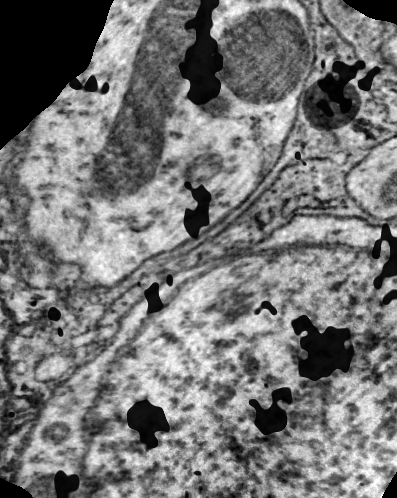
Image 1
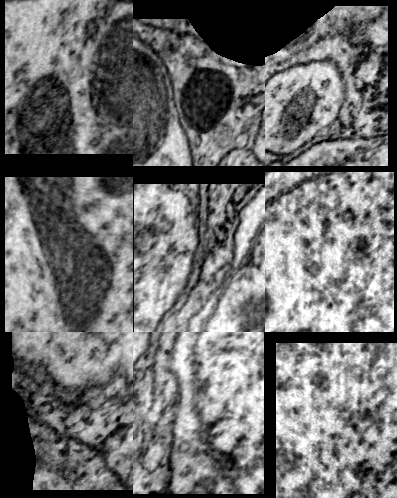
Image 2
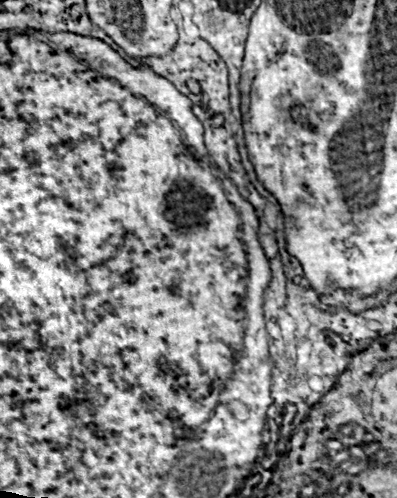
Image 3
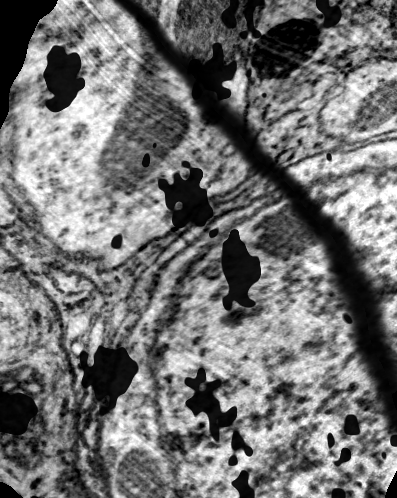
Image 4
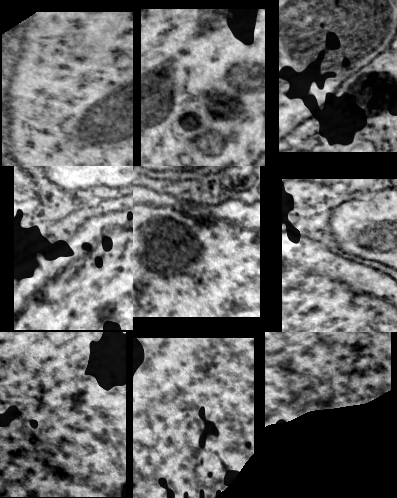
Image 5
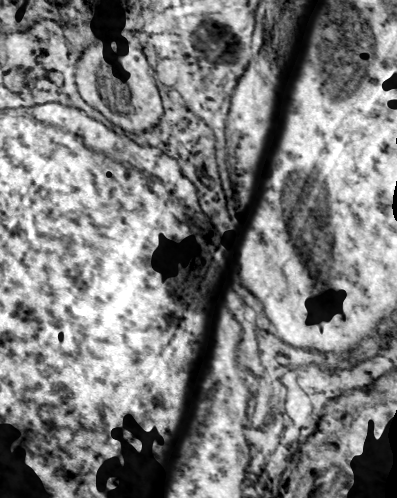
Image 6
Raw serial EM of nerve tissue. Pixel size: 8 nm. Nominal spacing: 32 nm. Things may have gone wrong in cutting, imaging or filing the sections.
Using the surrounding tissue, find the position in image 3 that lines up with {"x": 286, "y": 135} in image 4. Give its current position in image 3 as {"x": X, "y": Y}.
{"x": 199, "y": 66}

